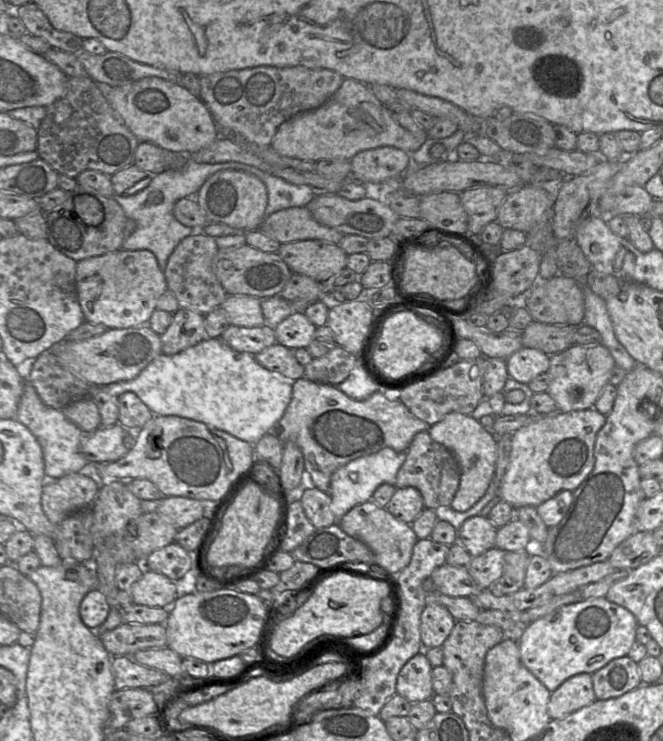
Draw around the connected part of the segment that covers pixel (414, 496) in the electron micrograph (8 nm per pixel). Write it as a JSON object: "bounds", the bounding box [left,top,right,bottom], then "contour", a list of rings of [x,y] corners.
{"bounds":[386,487,424,524],"contour":[[[413,487],[397,489],[386,507],[392,516],[406,524],[413,523],[424,509],[424,499]]]}

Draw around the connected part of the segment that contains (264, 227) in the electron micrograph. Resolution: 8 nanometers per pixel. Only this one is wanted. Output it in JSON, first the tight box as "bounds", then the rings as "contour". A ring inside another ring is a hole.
{"bounds":[259,206,343,244],"contour":[[[306,206],[286,208],[272,213],[263,220],[259,230],[280,244],[302,240],[323,240],[338,244],[343,237],[339,231],[317,222]]]}

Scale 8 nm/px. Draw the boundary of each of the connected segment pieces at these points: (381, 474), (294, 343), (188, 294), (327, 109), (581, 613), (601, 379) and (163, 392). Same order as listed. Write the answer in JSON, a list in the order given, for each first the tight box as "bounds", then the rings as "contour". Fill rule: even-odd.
[{"bounds":[329,448,406,523],"contour":[[[384,448],[379,452],[360,457],[338,468],[331,476],[329,495],[331,497],[331,511],[335,516],[335,523],[353,507],[371,501],[375,490],[382,484],[395,486],[397,474],[406,460],[406,452],[397,452],[391,448]]]},{"bounds":[275,310,316,348],"contour":[[[295,310],[275,328],[276,342],[289,348],[306,348],[313,340],[316,326],[303,310]]]},{"bounds":[163,234,227,316],"contour":[[[206,234],[189,235],[173,250],[163,273],[167,288],[175,295],[181,309],[191,310],[205,316],[220,307],[225,300],[227,293],[213,269],[213,259],[218,250],[215,239]]]},{"bounds":[270,79,424,162],"contour":[[[344,79],[339,89],[322,106],[299,113],[282,123],[270,147],[282,156],[318,162],[322,159],[350,160],[361,151],[382,146],[395,147],[410,154],[424,142],[391,117],[368,85],[354,79]]]},{"bounds":[518,597,637,692],"contour":[[[605,597],[580,600],[564,605],[528,624],[518,641],[521,661],[550,692],[553,692],[576,674],[593,674],[611,660],[626,656],[636,641],[637,627],[636,617],[629,610]]]},{"bounds":[548,344,614,412],"contour":[[[574,344],[560,353],[550,355],[548,393],[560,412],[594,408],[599,394],[610,382],[614,366],[611,353],[602,344]]]},{"bounds":[101,338,295,445],"contour":[[[206,338],[180,353],[159,354],[131,380],[101,387],[113,396],[133,392],[154,415],[174,415],[202,422],[254,445],[271,432],[284,415],[291,401],[292,385],[295,381],[267,370],[254,356],[231,348],[221,338]]]}]

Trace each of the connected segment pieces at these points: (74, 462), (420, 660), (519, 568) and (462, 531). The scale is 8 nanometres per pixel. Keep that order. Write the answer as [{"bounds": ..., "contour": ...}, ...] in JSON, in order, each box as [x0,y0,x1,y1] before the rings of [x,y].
[{"bounds":[15,381,89,480],"contour":[[[26,381],[15,418],[24,424],[38,440],[43,452],[47,480],[76,473],[89,463],[81,449],[81,441],[86,434],[67,419],[61,410],[46,406],[34,387]]]},{"bounds":[396,651,434,703],"contour":[[[425,651],[413,656],[398,674],[396,693],[411,703],[431,699],[434,695],[432,668]]]},{"bounds":[489,549,532,597],"contour":[[[532,549],[505,552],[503,573],[489,587],[490,592],[496,597],[501,597],[523,589],[531,555]]]},{"bounds":[458,516,497,557],"contour":[[[474,516],[466,519],[458,530],[458,541],[472,557],[495,547],[497,528],[487,518]]]}]

